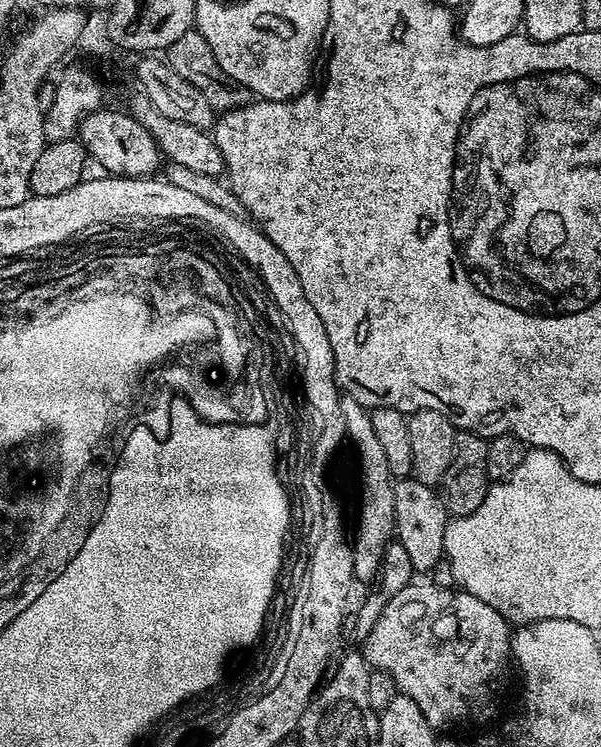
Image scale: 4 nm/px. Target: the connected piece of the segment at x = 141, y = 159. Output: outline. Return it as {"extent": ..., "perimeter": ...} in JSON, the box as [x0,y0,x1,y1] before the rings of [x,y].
{"extent":[78,106,162,178],"perimeter":[[[111,106],[92,112],[80,123],[78,139],[84,145],[89,156],[98,158],[102,166],[113,176],[127,178],[148,178],[159,164],[162,164],[160,147],[156,139],[149,134],[146,126],[142,126],[127,111],[115,112]]]}

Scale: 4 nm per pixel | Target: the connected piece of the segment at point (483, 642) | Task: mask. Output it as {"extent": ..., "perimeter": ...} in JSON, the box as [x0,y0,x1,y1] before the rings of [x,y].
{"extent":[362,582,513,730],"perimeter":[[[411,582],[404,589],[399,590],[386,602],[385,609],[382,610],[381,617],[378,618],[378,622],[375,623],[373,630],[369,632],[368,636],[363,637],[362,644],[364,644],[364,648],[362,647],[362,655],[365,662],[367,662],[367,664],[373,669],[382,672],[388,672],[392,678],[392,681],[396,683],[397,689],[399,689],[403,695],[414,698],[414,702],[418,702],[418,710],[422,710],[422,714],[426,718],[428,725],[433,728],[433,730],[441,730],[440,728],[446,727],[447,724],[456,724],[459,722],[459,720],[464,720],[467,718],[467,716],[472,716],[475,714],[475,712],[482,711],[483,708],[491,702],[492,695],[494,695],[496,692],[496,683],[503,678],[504,671],[507,670],[508,664],[510,668],[510,661],[512,660],[512,633],[513,629],[510,627],[510,621],[507,620],[502,614],[498,614],[498,610],[494,610],[494,606],[486,606],[486,602],[482,602],[482,598],[474,598],[474,594],[470,594],[469,592],[463,590],[457,590],[455,587],[440,588],[434,582],[428,582],[428,584],[418,584],[418,582]]]}

